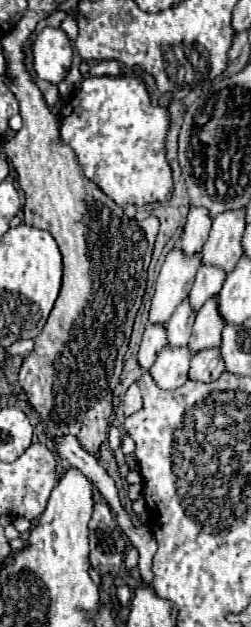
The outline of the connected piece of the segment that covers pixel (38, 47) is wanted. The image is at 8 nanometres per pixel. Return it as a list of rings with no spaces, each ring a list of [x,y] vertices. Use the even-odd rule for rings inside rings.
[[[43,28],[33,42],[33,70],[41,80],[59,84],[71,66],[73,46],[61,28]]]

